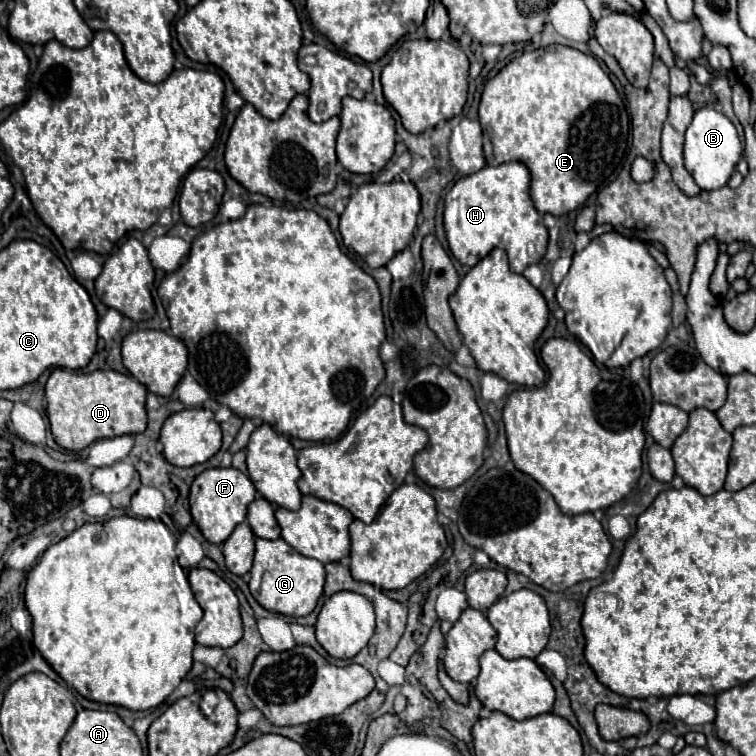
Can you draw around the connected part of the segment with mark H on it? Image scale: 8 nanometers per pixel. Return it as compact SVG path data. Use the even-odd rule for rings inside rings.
M507 162L499 166L485 166L475 174L459 178L453 188L445 194L445 232L451 254L467 266L475 266L493 248L503 248L509 256L509 266L513 272L521 274L529 264L537 264L545 256L547 248L547 228L543 226L541 214L535 210L529 196L531 176L527 166L521 162Z

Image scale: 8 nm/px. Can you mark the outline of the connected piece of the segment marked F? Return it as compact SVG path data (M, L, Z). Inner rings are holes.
M209 468L201 472L191 484L191 494L189 494L191 516L199 526L201 534L211 544L221 544L231 536L235 526L245 520L247 506L255 500L256 493L257 490L249 480L249 476L245 476L237 468Z

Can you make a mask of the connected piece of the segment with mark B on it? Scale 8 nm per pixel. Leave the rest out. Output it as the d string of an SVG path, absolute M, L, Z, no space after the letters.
M709 106L695 112L693 122L685 132L685 168L701 190L723 188L729 182L731 174L735 172L741 154L743 148L737 130L723 112L717 112Z

